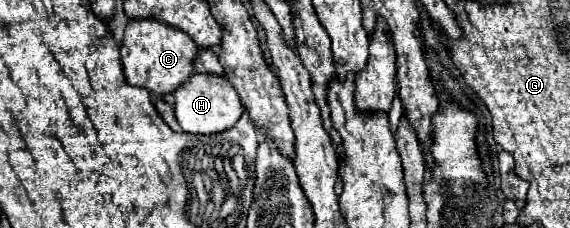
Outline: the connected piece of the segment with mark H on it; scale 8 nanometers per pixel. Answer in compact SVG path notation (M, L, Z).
M194 74L188 84L174 92L174 114L178 124L188 134L216 134L232 128L244 112L240 96L226 78L210 74Z

